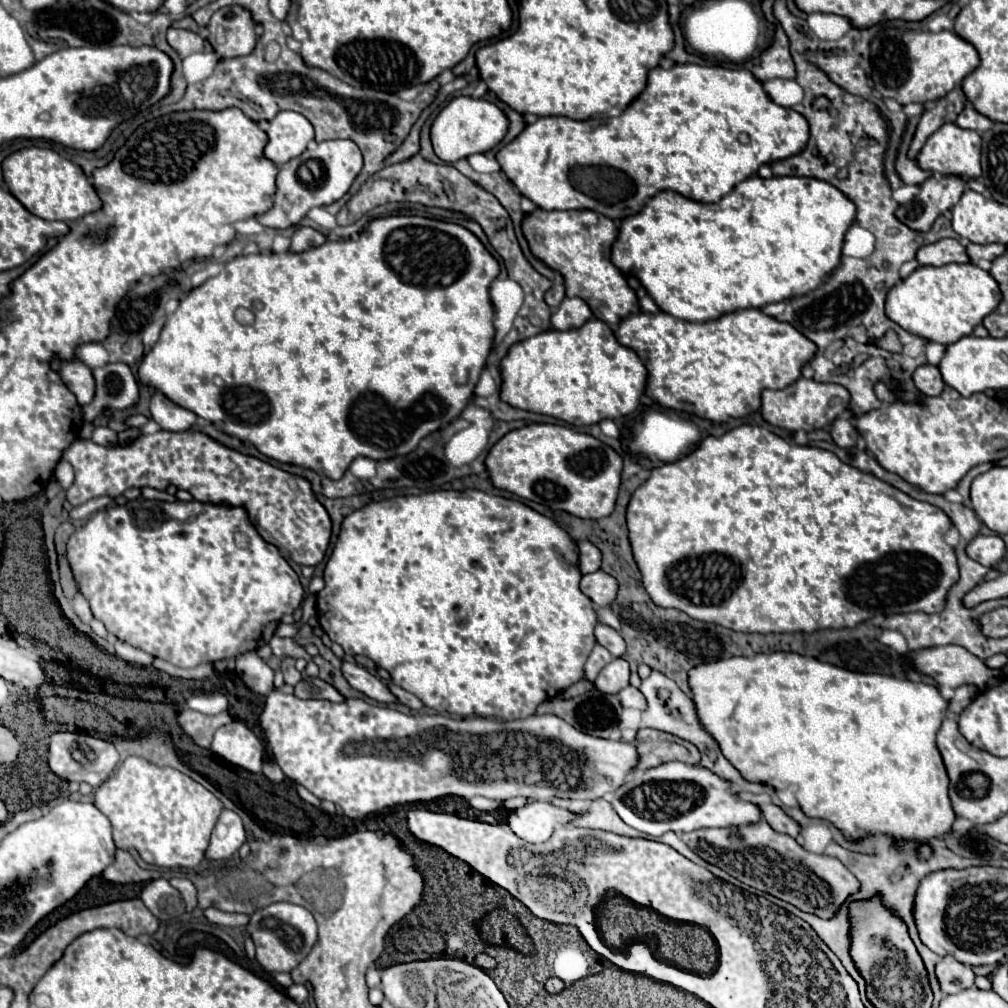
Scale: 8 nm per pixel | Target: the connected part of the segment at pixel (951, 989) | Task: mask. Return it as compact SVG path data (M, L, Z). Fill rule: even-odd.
M943 957L943 961L937 965L937 977L943 993L961 993L975 985L973 969L955 961L953 957Z

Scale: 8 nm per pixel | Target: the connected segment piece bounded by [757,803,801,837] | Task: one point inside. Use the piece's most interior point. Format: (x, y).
(775, 816)

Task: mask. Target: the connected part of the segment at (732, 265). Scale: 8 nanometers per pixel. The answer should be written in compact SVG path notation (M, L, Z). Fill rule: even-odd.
M755 175L755 177L749 177L743 183L739 183L729 195L725 195L721 201L717 201L713 205L697 203L697 201L687 199L687 197L683 197L679 193L673 193L673 191L661 191L651 201L647 201L647 205L643 207L641 213L621 221L619 237L617 237L617 241L613 243L613 249L611 249L611 261L623 273L635 273L637 279L647 289L647 293L653 297L653 301L665 313L669 313L677 319L683 319L683 321L705 323L705 321L711 321L711 319L719 319L721 315L733 313L737 309L749 309L749 307L761 309L769 303L785 301L785 299L791 299L791 297L805 295L805 293L813 291L831 271L837 269L837 265L841 261L843 239L845 239L847 229L855 223L855 213L857 213L857 207L847 195L843 195L831 183L821 181L821 179L813 179L813 177L771 177L771 179L761 179L761 177Z

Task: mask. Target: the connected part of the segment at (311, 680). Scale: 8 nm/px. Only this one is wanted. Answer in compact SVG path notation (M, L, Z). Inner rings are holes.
M303 675L303 679L293 687L295 689L295 697L297 699L327 699L327 701L335 701L335 703L341 703L345 701L345 697L333 687L329 685L327 681L319 679L319 677L309 677L309 675Z

